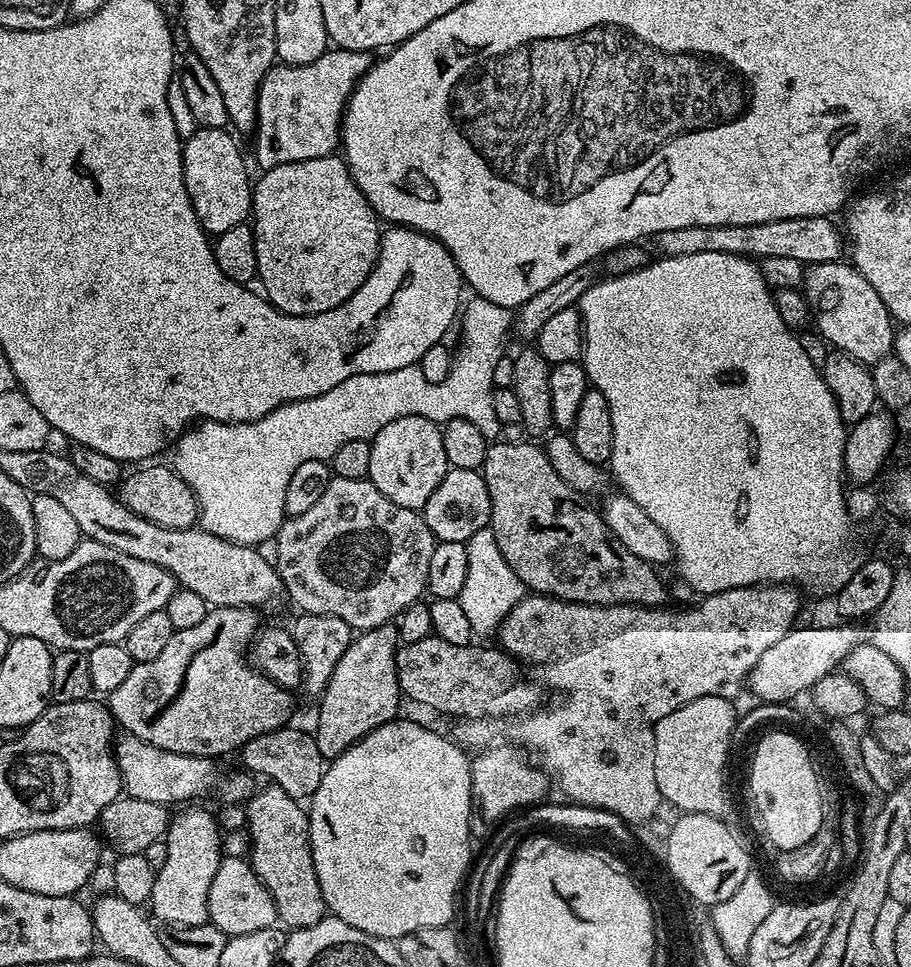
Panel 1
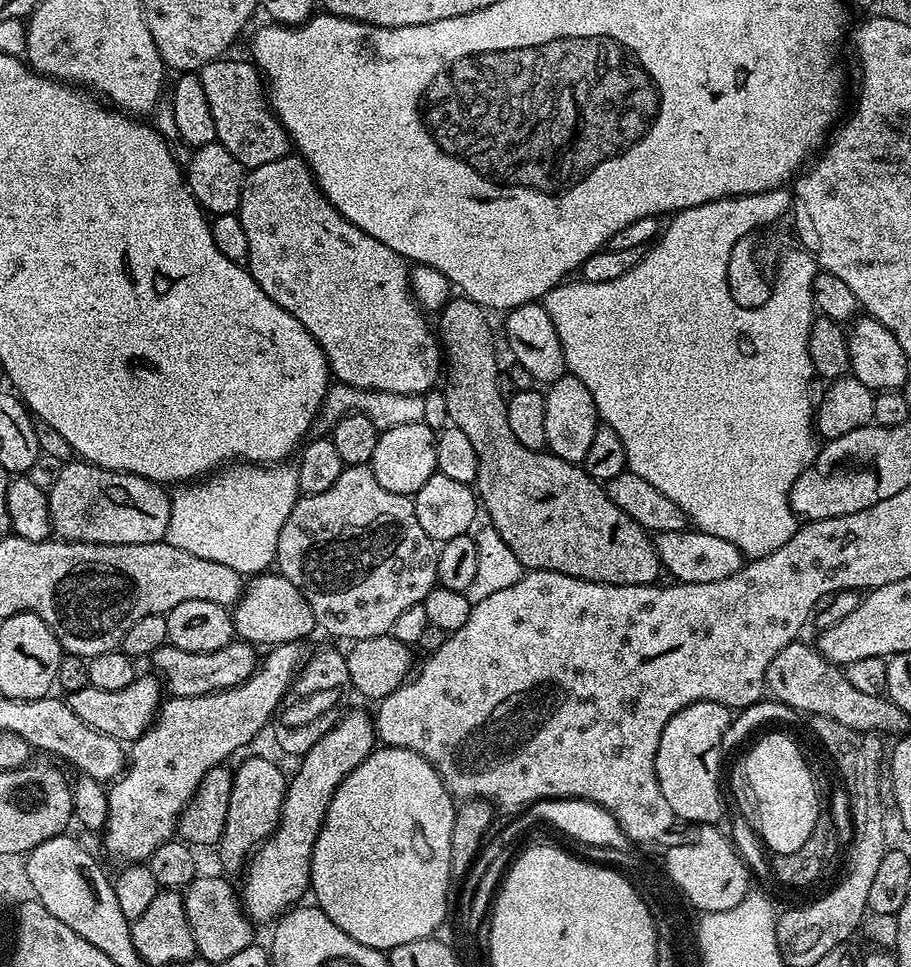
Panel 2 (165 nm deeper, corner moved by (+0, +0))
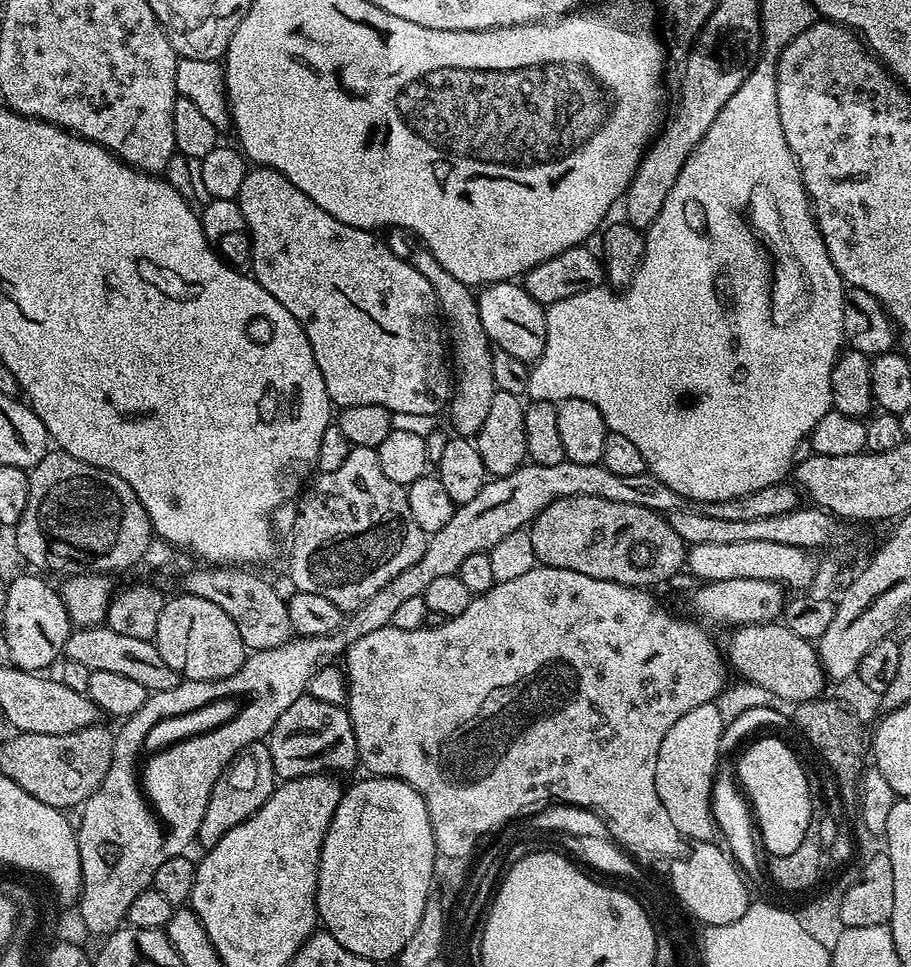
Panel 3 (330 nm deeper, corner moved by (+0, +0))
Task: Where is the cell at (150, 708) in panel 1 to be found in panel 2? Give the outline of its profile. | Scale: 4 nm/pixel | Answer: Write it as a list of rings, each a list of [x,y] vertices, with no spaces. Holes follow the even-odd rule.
[[[137,675],[130,686],[123,690],[98,690],[97,688],[83,688],[77,692],[69,692],[66,696],[66,703],[86,726],[94,726],[102,734],[110,734],[110,738],[121,742],[131,742],[137,740],[140,735],[151,728],[161,707],[160,692],[162,696],[162,684],[155,675]]]

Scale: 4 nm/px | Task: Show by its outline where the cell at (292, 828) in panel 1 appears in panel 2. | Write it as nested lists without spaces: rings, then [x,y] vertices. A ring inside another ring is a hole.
[[[252,756],[249,760],[242,761],[240,765],[235,765],[226,810],[226,824],[218,845],[220,864],[225,868],[223,869],[225,873],[236,871],[239,873],[252,853],[280,824],[285,787],[286,772],[284,776],[283,770],[264,756]]]

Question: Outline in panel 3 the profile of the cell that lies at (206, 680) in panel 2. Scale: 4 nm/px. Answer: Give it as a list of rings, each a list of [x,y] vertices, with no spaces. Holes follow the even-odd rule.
[[[106,626],[77,627],[69,632],[62,656],[64,660],[73,660],[81,666],[86,666],[91,672],[107,670],[114,674],[122,674],[125,678],[139,682],[150,694],[170,690],[182,679],[178,673],[170,670],[170,666],[166,666],[166,662],[162,662],[162,654],[158,654],[152,640],[129,638],[128,635],[118,634],[118,630],[110,630]]]

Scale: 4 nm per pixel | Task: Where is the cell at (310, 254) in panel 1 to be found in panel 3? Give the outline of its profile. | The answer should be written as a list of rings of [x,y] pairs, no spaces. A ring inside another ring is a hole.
[[[256,166],[249,170],[242,182],[238,203],[244,215],[247,235],[252,235],[252,244],[250,243],[251,275],[264,287],[266,294],[278,298],[278,302],[282,302],[282,306],[286,306],[286,310],[290,310],[290,314],[302,326],[302,330],[310,342],[310,350],[314,350],[314,362],[318,362],[318,370],[322,370],[324,389],[333,405],[337,409],[341,409],[350,406],[385,404],[389,412],[401,412],[406,418],[436,416],[439,412],[441,415],[452,399],[454,380],[450,375],[450,360],[446,355],[446,340],[442,335],[440,307],[436,304],[435,288],[430,286],[430,282],[426,278],[422,278],[422,274],[418,274],[418,270],[414,270],[411,259],[404,257],[403,260],[390,245],[383,244],[376,237],[379,235],[375,231],[367,228],[355,228],[338,222],[338,218],[326,214],[326,210],[322,210],[322,206],[318,206],[313,200],[306,198],[306,194],[302,194],[302,190],[298,190],[298,186],[294,186],[294,182],[287,180],[278,170],[267,166]]]

